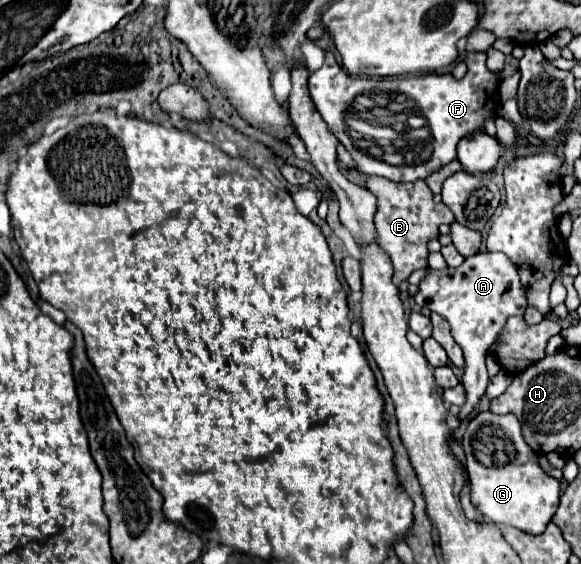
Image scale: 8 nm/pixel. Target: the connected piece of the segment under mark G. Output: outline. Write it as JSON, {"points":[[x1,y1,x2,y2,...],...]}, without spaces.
{"points":[[482,411,470,419,462,449,472,481,472,505,496,525,510,525,532,535,542,533,560,505,560,481,540,467,538,455,522,437,520,421,514,415]]}

